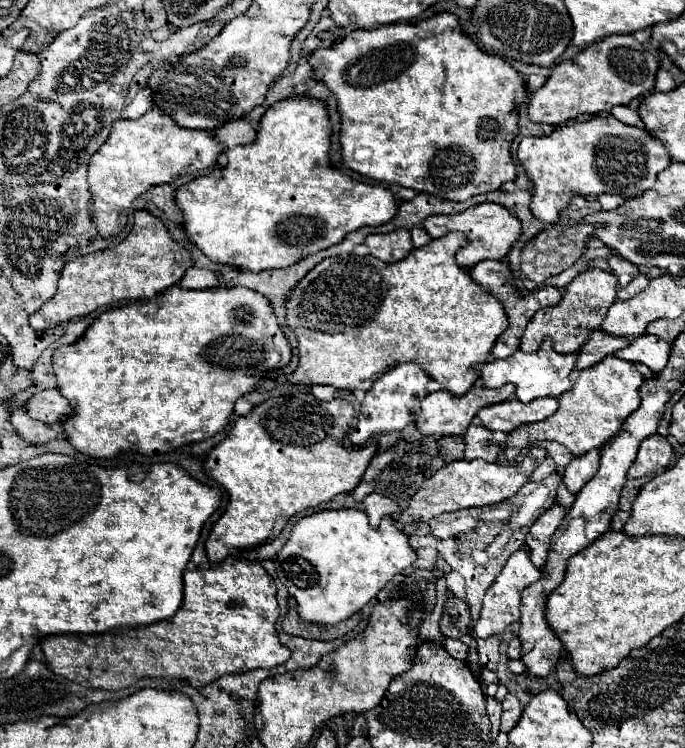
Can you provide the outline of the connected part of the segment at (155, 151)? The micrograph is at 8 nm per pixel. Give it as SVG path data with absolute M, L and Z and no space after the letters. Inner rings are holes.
M149 110L139 120L117 120L107 142L89 160L89 212L99 236L117 236L127 224L131 202L145 190L187 174L187 158L199 158L199 170L205 170L217 163L221 150L223 146L213 142L211 134L201 130L183 130L159 110Z

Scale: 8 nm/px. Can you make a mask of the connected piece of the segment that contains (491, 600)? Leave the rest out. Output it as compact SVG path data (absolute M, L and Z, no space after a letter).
M519 548L515 554L511 554L505 568L499 572L499 576L489 586L489 590L483 598L481 616L479 616L477 624L473 626L473 632L479 638L487 638L487 636L493 636L493 634L501 634L511 622L517 622L519 620L519 594L521 594L523 586L529 586L531 582L535 582L539 578L539 572L541 572L541 568L537 568L531 562L531 550Z

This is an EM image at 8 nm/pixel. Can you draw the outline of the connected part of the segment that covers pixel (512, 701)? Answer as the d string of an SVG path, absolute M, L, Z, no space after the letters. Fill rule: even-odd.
M507 694L503 700L503 714L501 714L501 732L509 732L521 718L521 704L513 694Z

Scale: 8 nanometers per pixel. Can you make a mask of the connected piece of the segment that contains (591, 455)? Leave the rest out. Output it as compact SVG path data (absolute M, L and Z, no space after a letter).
M591 448L587 454L573 458L569 462L569 466L565 468L565 484L571 492L579 492L581 486L591 480L591 476L595 476L595 472L599 470L599 456L601 450L599 448Z

